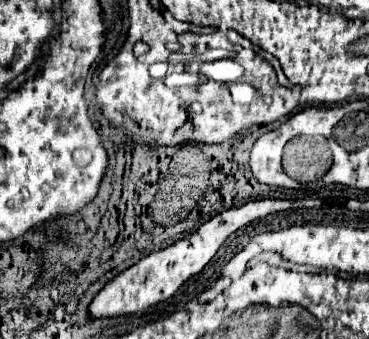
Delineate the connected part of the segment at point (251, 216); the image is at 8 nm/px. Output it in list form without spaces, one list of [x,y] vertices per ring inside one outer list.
[[[261,199],[247,202],[239,208],[229,208],[217,216],[213,216],[209,222],[205,222],[201,228],[197,228],[193,234],[177,240],[175,244],[171,244],[169,248],[151,252],[149,256],[141,258],[137,264],[133,264],[131,268],[123,270],[121,274],[117,274],[111,282],[105,284],[105,288],[95,296],[95,300],[89,306],[89,314],[91,318],[115,318],[115,316],[125,316],[125,314],[135,314],[141,310],[147,310],[153,304],[159,304],[167,298],[171,298],[187,278],[191,278],[193,274],[201,272],[203,266],[217,254],[217,250],[221,248],[221,244],[241,226],[253,222],[255,218],[262,218],[269,214],[286,211],[290,209],[289,200],[281,199]]]

